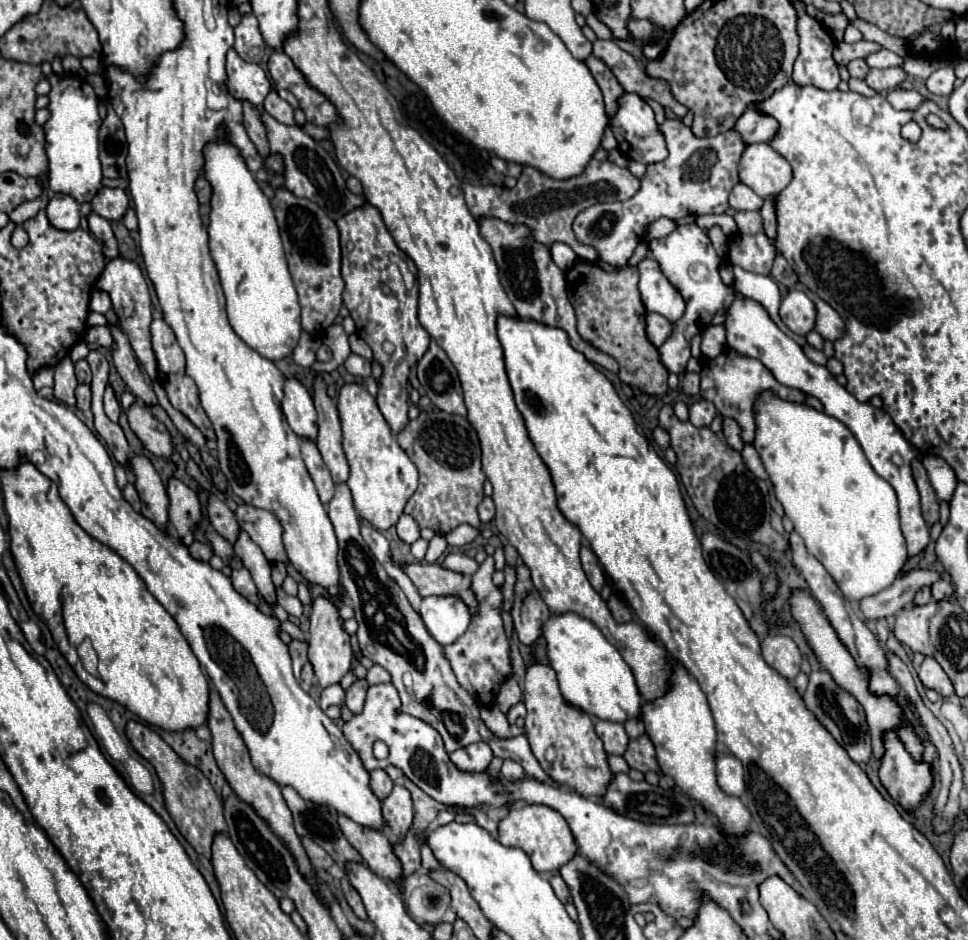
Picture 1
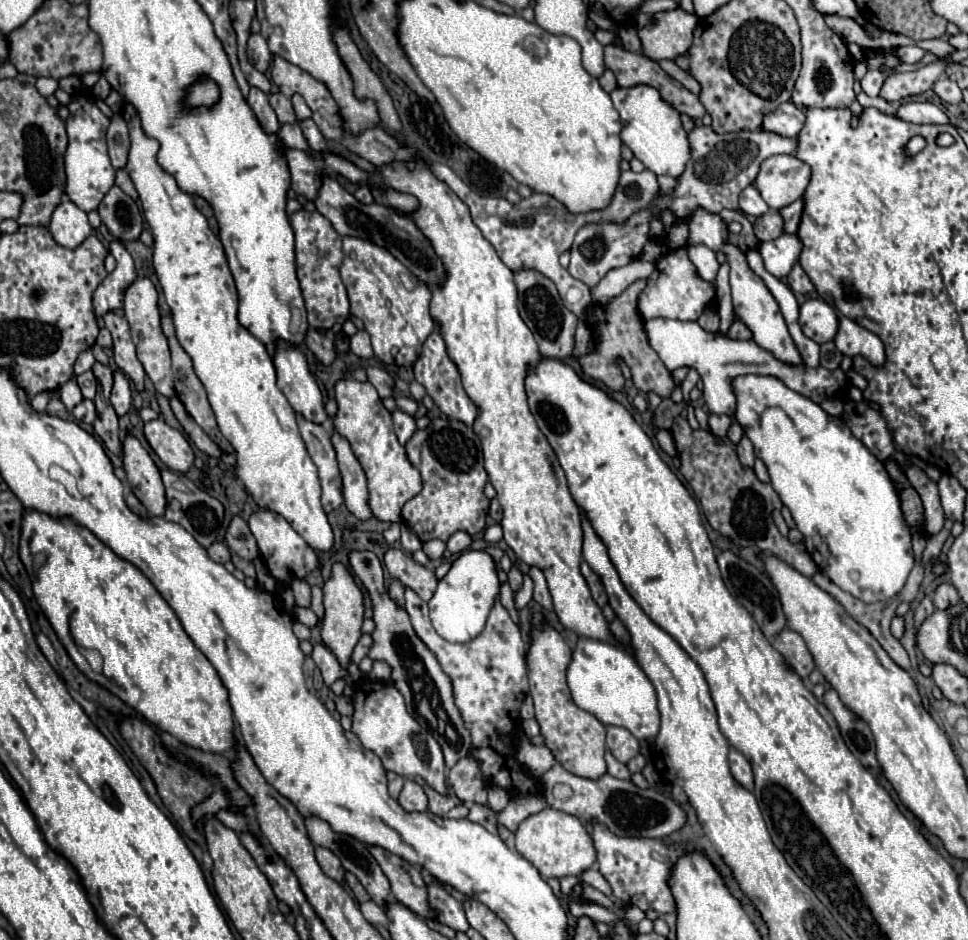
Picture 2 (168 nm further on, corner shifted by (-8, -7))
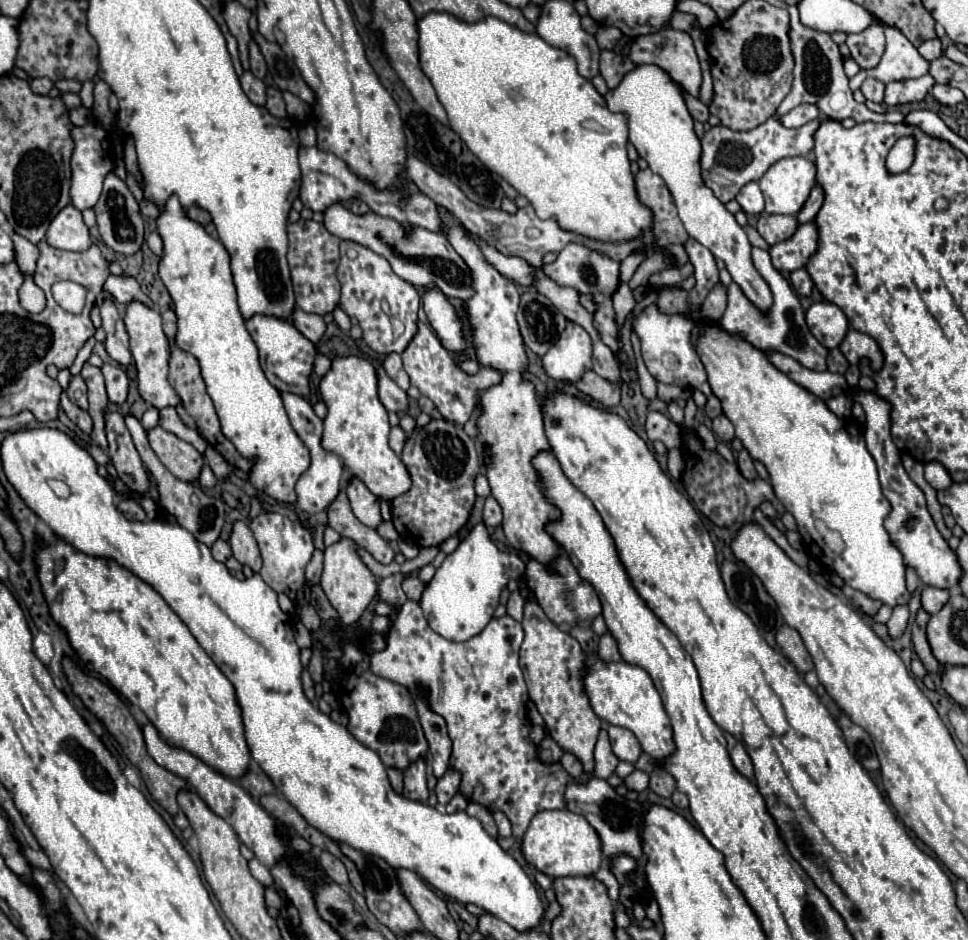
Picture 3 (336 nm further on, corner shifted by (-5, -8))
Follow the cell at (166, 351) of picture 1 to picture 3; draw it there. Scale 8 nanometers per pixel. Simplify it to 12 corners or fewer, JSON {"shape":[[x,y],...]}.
{"shape":[[173,309],[163,311],[169,383],[199,433],[233,467],[251,463],[221,433],[197,359],[175,345]]}

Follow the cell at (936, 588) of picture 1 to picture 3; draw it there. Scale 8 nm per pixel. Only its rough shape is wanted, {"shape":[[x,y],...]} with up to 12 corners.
{"shape":[[925,587],[921,605],[929,615],[937,613],[947,601],[947,589]]}

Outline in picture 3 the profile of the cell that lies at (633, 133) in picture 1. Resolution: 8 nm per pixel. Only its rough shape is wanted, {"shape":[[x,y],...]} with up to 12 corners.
{"shape":[[639,65],[605,95],[667,183],[689,237],[725,261],[761,313],[773,305],[751,243],[701,181],[677,83]]}

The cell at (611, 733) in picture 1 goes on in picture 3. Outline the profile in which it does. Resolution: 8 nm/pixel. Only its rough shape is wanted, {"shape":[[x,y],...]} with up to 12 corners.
{"shape":[[609,725],[617,759],[635,763],[641,745],[629,729]]}

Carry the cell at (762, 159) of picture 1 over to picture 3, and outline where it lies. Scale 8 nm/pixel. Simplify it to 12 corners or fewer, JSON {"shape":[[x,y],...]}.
{"shape":[[809,157],[763,173],[767,213],[797,215],[815,185]]}

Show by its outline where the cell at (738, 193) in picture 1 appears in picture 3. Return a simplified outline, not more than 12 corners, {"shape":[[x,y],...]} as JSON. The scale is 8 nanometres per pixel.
{"shape":[[747,183],[737,203],[747,215],[763,213],[763,193],[759,185]]}

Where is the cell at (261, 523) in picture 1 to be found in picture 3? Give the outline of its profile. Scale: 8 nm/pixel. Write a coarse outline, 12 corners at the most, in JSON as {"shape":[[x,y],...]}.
{"shape":[[281,513],[257,515],[259,575],[295,599],[315,551],[311,533]]}

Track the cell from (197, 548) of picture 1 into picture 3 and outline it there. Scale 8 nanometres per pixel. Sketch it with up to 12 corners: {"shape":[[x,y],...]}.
{"shape":[[223,539],[215,541],[211,553],[217,561],[231,557],[231,547]]}

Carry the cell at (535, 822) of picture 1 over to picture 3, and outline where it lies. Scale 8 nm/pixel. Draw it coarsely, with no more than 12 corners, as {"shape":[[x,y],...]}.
{"shape":[[539,811],[523,857],[555,877],[593,875],[601,841],[583,815]]}

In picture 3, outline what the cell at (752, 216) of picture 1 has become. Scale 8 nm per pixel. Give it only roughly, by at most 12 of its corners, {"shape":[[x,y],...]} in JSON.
{"shape":[[763,213],[757,231],[769,245],[797,229],[793,215]]}

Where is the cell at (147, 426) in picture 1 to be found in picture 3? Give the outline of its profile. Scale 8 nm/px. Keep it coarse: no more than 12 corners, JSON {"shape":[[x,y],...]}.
{"shape":[[163,427],[147,431],[159,461],[181,481],[195,481],[203,455]]}

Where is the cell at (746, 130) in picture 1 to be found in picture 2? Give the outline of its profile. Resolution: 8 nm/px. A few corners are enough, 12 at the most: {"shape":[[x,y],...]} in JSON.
{"shape":[[784,102],[766,116],[762,128],[798,136],[804,110]]}

